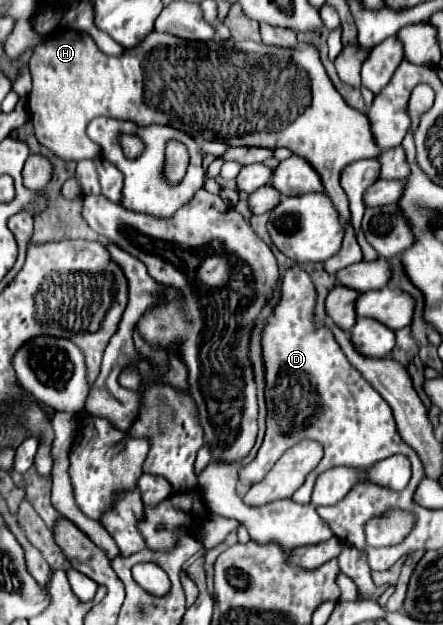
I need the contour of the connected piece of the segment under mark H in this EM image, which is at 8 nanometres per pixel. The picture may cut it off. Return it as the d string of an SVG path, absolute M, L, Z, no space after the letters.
M59 28L43 44L33 50L29 60L33 90L29 94L29 112L35 126L37 140L49 148L57 158L63 160L94 159L100 155L100 147L87 136L87 124L97 116L123 118L143 124L169 124L173 128L185 130L195 140L201 136L205 140L221 140L231 146L285 146L293 154L303 156L309 164L321 172L327 194L331 196L341 220L349 220L349 200L347 196L335 196L341 168L351 162L377 158L383 150L375 142L369 118L351 108L329 80L319 52L311 46L299 46L297 50L273 48L255 42L191 42L177 38L169 32L149 32L137 48L123 50L121 56L107 56L99 50L95 40L81 30Z

